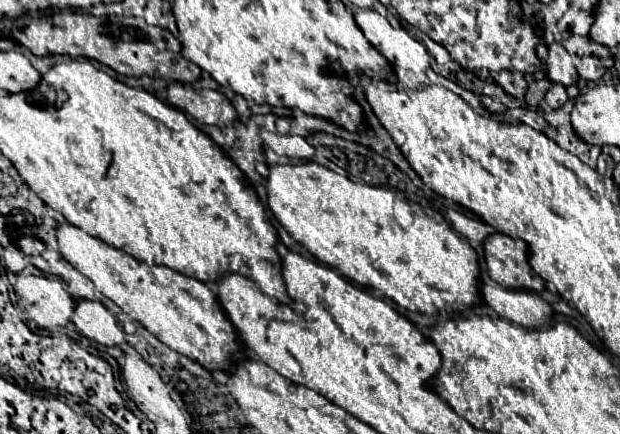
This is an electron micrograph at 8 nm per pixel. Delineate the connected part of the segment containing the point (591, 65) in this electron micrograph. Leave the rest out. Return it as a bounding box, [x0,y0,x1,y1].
[575,55,601,81]

